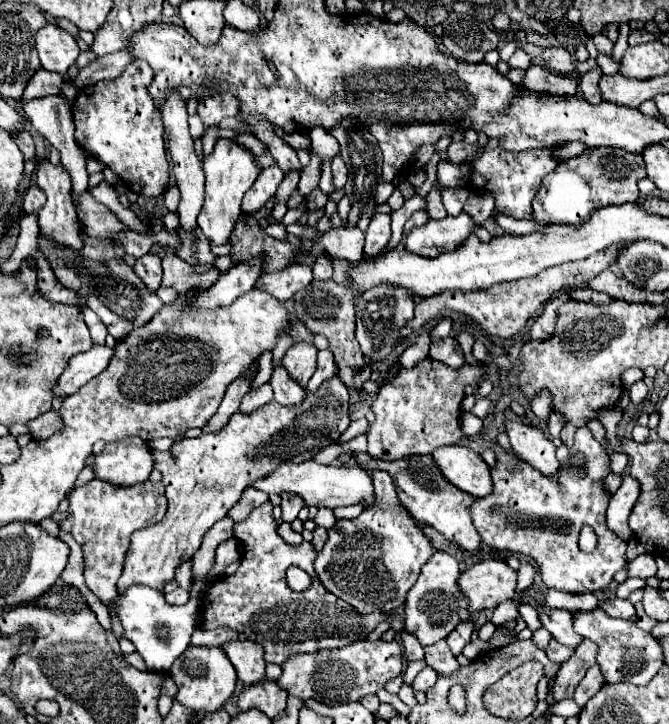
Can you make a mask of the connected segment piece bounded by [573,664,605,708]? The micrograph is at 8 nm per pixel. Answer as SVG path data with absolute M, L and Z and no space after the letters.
M595 664L593 668L589 668L589 670L587 670L585 680L581 680L581 684L577 686L573 700L583 708L583 706L587 704L587 700L589 700L589 698L593 698L593 696L601 690L601 686L603 686L603 684L605 684L605 680L603 680L603 676L601 676L599 666Z

